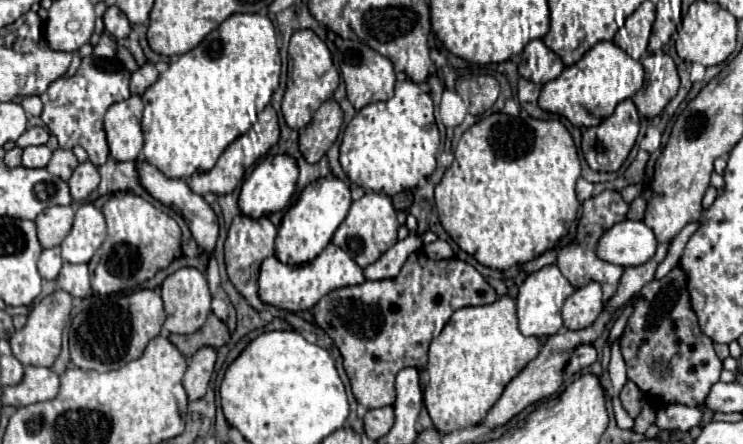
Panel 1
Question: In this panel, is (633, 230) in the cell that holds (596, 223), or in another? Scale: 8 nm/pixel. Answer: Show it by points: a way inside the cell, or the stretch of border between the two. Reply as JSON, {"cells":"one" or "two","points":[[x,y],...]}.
{"cells":"two","points":[[595,251],[598,239],[601,239],[601,236],[607,230],[610,230],[610,227],[626,220]]}

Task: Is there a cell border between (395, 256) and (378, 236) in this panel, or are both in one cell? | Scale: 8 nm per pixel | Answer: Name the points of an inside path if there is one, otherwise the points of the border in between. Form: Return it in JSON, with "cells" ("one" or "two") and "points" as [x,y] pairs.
{"cells":"two","points":[[363,268],[375,263],[397,241]]}

